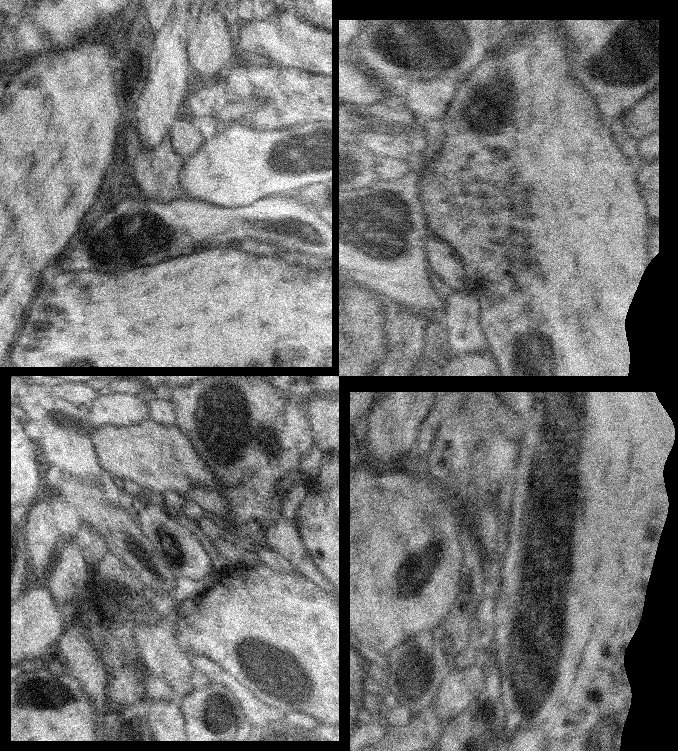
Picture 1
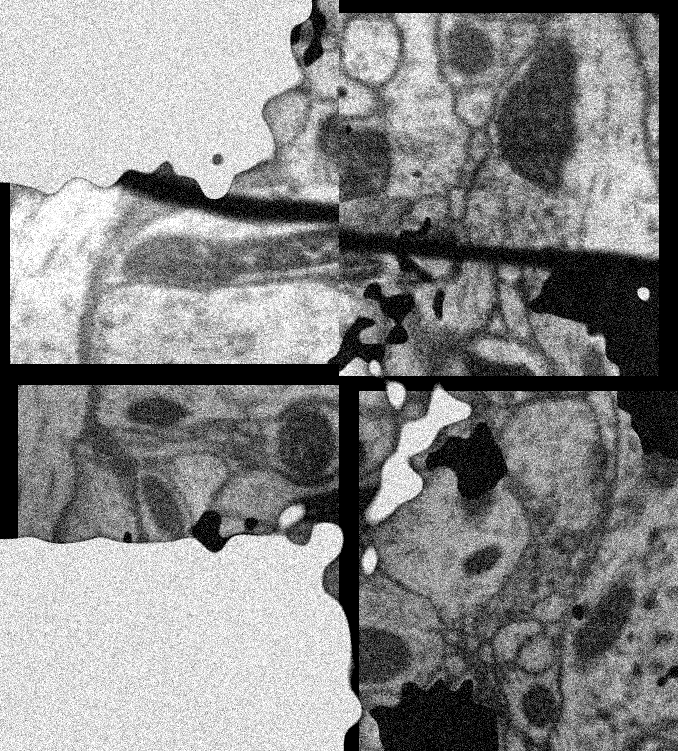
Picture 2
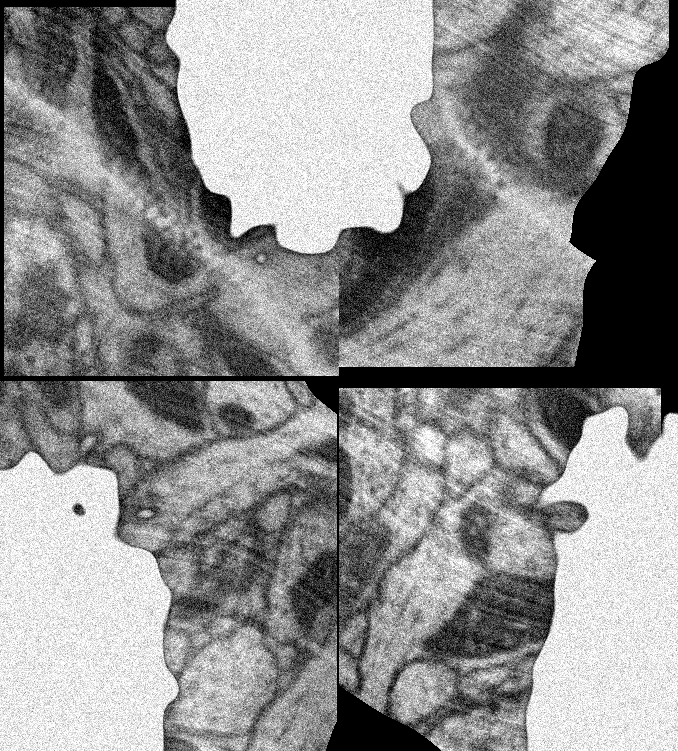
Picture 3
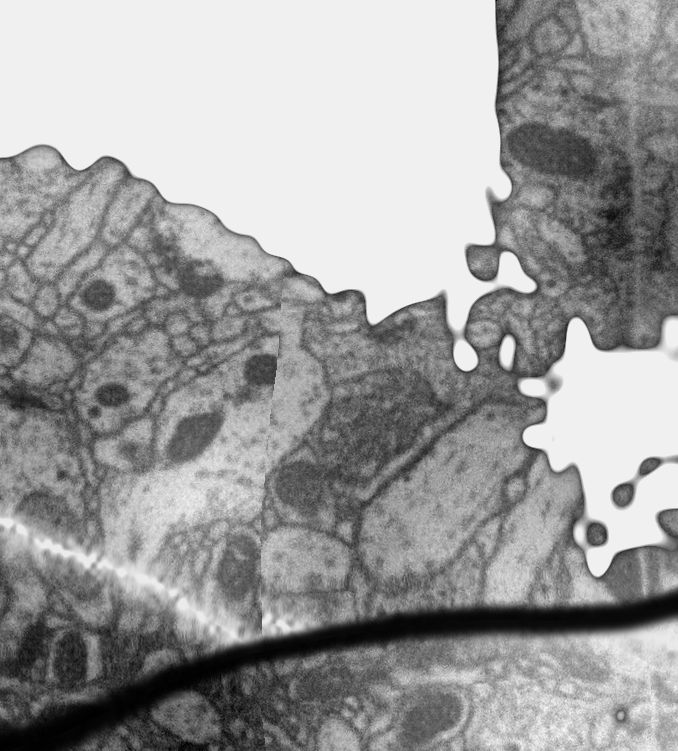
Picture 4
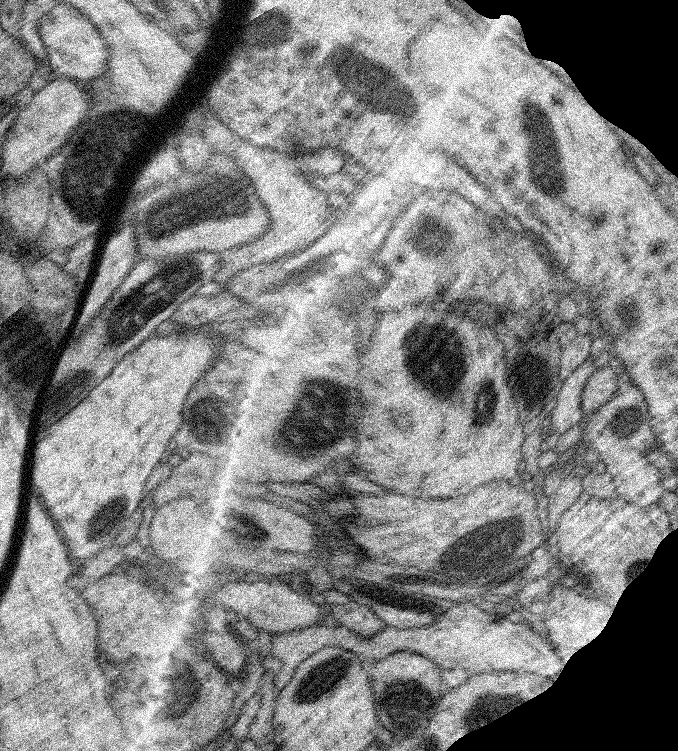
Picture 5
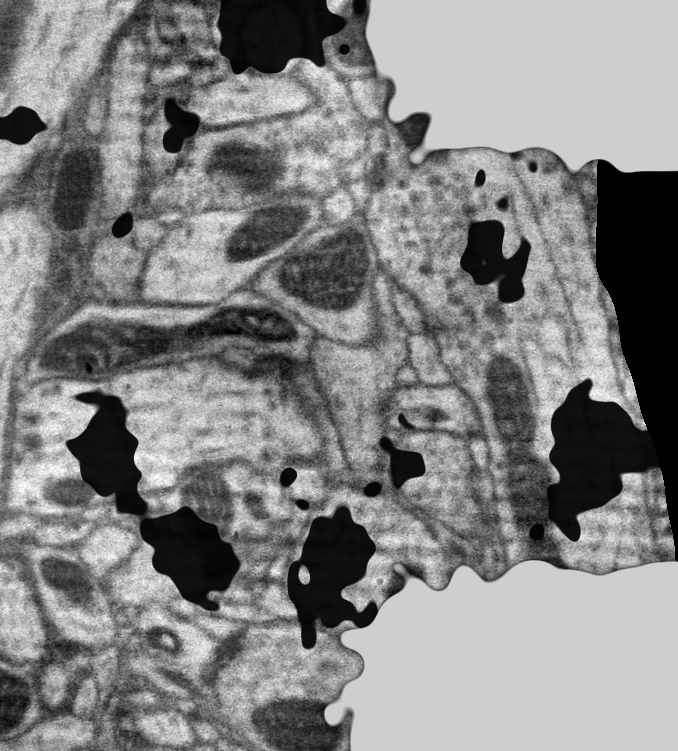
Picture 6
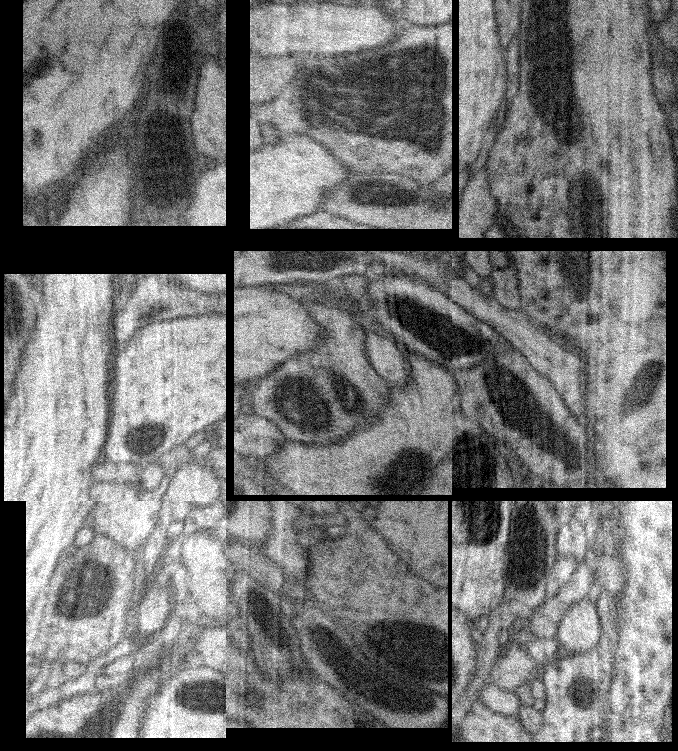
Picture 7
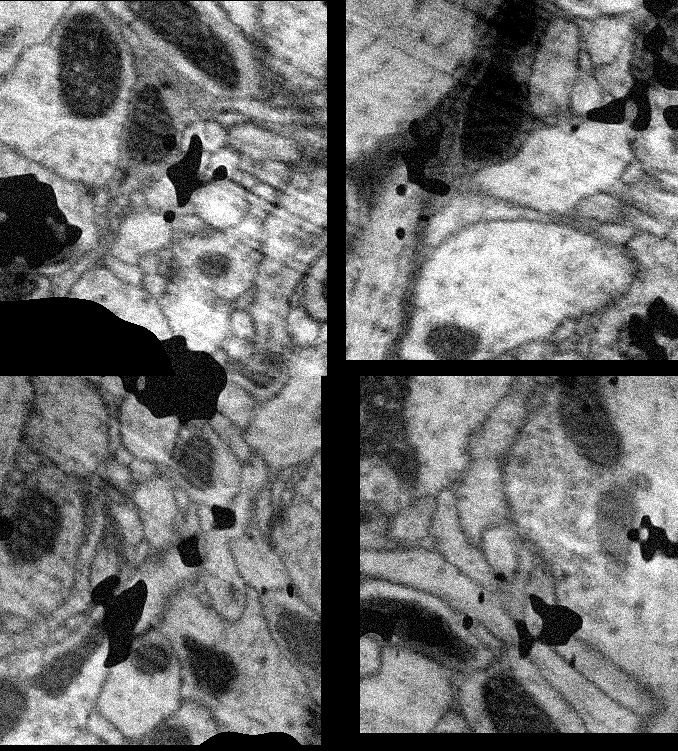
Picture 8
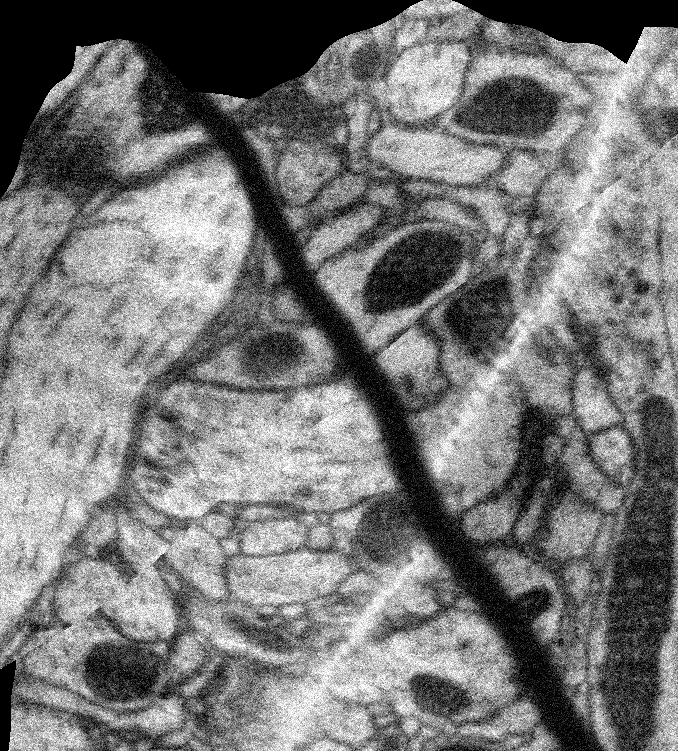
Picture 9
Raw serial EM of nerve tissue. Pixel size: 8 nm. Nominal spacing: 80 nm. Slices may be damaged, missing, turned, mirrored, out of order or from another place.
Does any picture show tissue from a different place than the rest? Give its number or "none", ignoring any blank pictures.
4

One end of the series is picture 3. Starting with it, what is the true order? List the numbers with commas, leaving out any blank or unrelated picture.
3, 8, 7, 5, 2, 6, 1, 9

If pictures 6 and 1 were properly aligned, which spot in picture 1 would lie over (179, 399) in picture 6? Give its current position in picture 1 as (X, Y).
(192, 292)

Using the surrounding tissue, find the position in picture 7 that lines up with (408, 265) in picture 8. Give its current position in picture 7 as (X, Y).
(97, 375)

